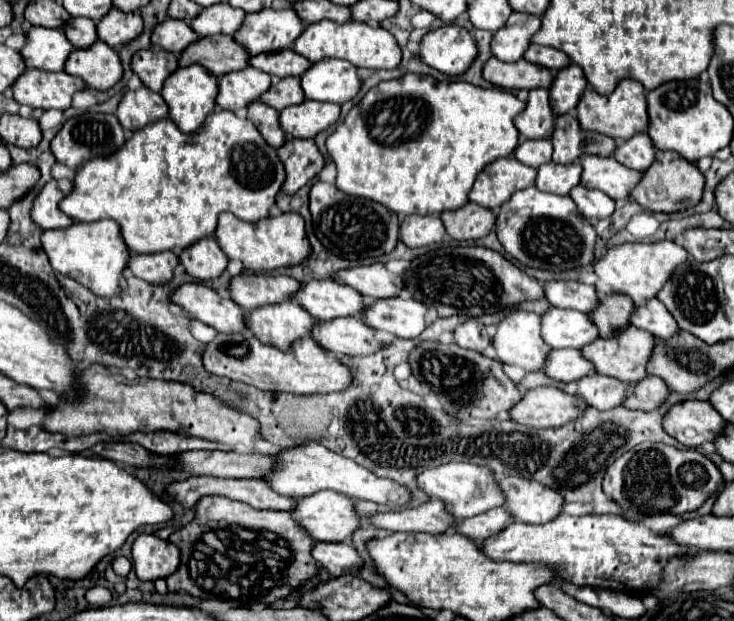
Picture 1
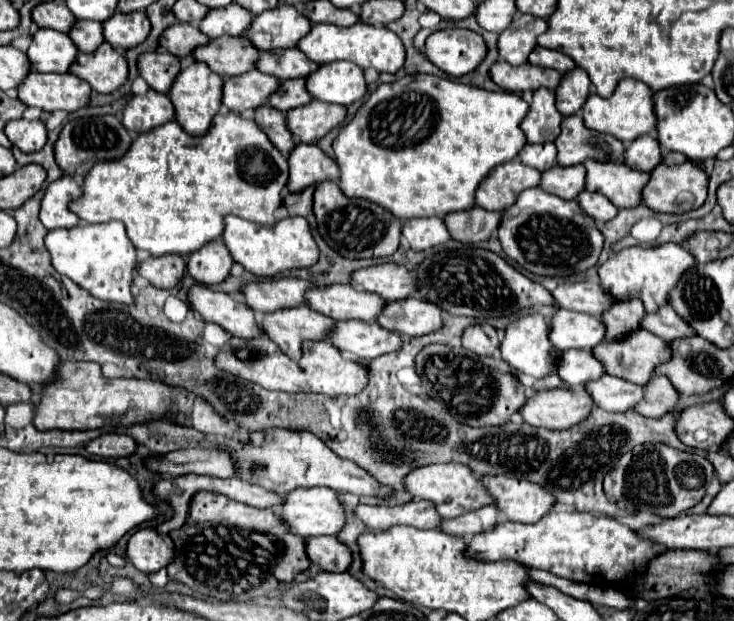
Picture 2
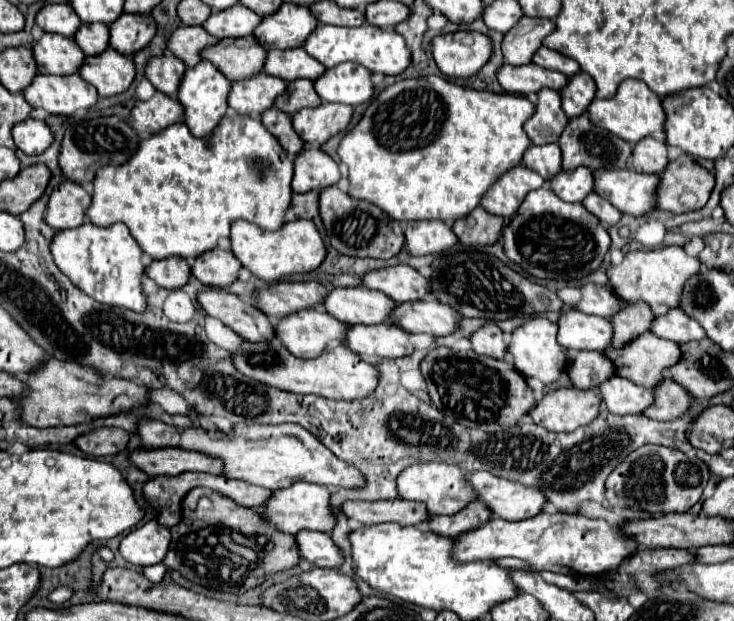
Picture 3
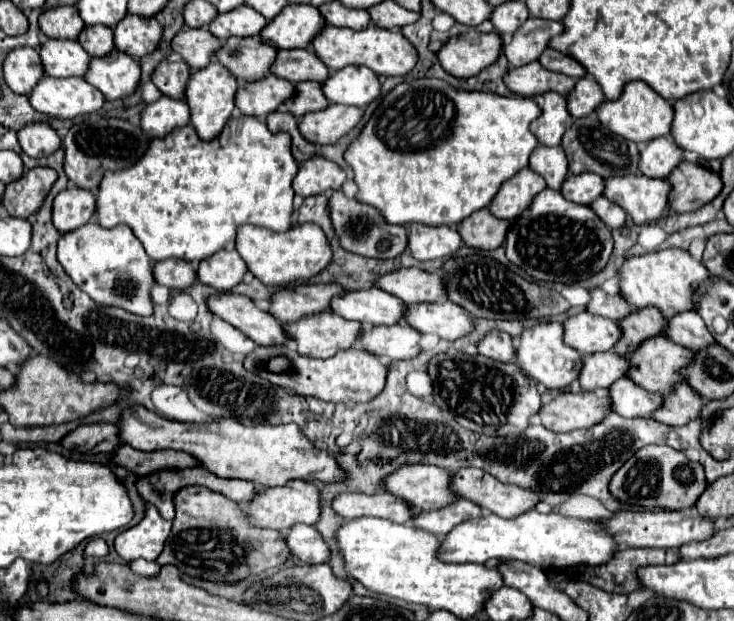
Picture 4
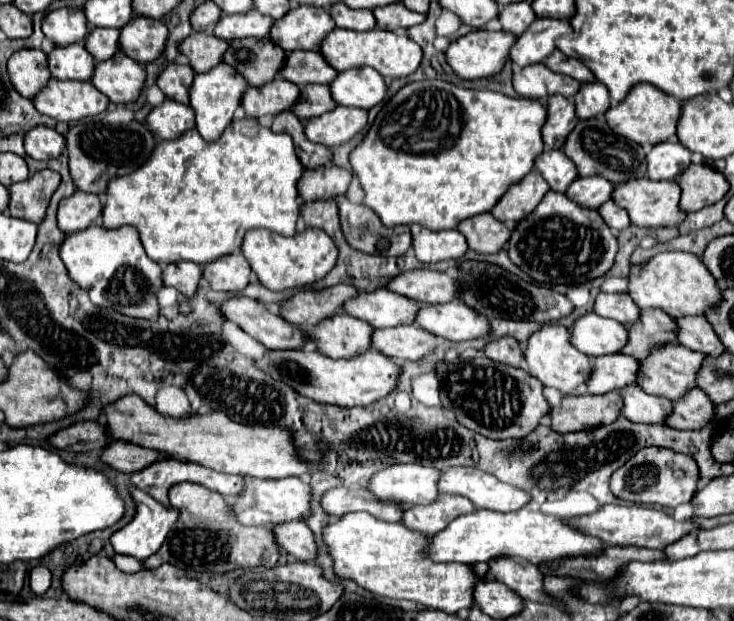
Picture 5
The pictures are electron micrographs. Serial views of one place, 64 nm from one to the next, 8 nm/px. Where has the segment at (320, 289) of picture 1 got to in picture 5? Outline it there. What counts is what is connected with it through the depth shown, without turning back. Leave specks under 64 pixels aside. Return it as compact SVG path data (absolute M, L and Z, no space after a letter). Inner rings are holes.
M380 288L370 294L358 294L344 306L344 312L370 322L374 328L392 328L400 324L414 324L420 310L420 302L406 298L388 288Z

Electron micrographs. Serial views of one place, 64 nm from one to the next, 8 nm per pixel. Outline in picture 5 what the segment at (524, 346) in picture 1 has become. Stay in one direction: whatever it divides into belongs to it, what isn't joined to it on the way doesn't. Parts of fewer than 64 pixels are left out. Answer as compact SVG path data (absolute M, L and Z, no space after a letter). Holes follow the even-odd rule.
M544 324L536 334L530 336L526 350L526 364L530 368L530 374L538 378L544 386L560 390L564 396L570 396L576 392L578 386L586 384L592 372L590 358L582 352L578 352L570 342L570 330L562 324Z

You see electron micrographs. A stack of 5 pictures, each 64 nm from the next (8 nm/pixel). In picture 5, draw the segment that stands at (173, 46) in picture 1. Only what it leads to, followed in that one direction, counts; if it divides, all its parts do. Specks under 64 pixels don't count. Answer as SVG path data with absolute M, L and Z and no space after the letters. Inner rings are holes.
M198 32L182 40L180 52L188 56L194 72L204 74L222 62L222 56L230 44L222 38L216 38L212 32Z

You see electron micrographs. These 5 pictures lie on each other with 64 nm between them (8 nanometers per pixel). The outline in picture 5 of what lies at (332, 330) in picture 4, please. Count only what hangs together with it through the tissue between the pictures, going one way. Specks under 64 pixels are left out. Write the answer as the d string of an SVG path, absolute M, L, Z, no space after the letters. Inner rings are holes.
M344 312L320 322L310 332L310 342L330 358L356 358L372 348L374 328Z

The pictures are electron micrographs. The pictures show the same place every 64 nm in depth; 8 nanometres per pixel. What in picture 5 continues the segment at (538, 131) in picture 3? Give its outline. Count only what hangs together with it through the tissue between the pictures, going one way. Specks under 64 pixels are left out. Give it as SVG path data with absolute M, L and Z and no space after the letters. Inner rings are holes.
M552 96L548 102L548 118L546 126L542 128L542 136L548 150L560 150L570 134L574 130L578 118L574 112L574 104L564 96Z

